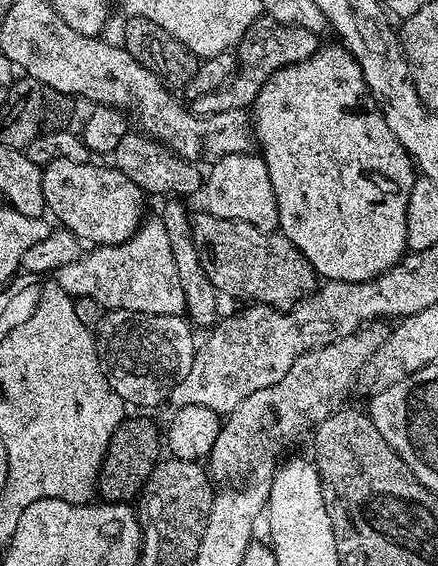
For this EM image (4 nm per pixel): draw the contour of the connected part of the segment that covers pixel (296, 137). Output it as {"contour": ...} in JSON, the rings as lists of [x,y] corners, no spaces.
{"contour":[[[324,44],[309,59],[301,63],[287,65],[278,69],[270,79],[261,87],[253,106],[253,128],[255,141],[263,150],[261,156],[269,167],[269,183],[273,183],[273,195],[277,195],[277,211],[279,212],[278,232],[295,244],[309,259],[309,263],[315,268],[320,278],[328,281],[371,281],[379,277],[387,269],[394,267],[398,261],[403,260],[408,252],[407,248],[407,208],[409,207],[409,191],[413,191],[413,183],[417,176],[416,166],[411,160],[405,147],[389,131],[389,123],[385,123],[385,115],[381,115],[379,104],[373,99],[373,95],[367,89],[365,75],[361,75],[361,67],[351,52],[343,48],[342,44]]]}

